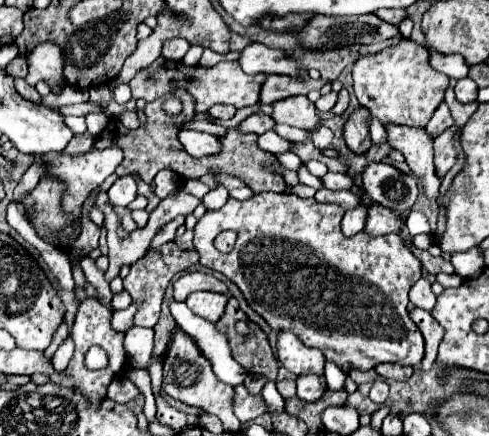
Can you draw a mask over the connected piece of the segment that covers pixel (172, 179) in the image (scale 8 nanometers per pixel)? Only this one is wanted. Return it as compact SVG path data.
M163 170L155 176L155 194L159 198L167 198L167 194L175 192L179 188L179 176L171 170Z

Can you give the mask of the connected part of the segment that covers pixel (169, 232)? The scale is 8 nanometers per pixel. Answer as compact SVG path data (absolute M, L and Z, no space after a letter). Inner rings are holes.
M179 216L179 218L175 218L175 220L171 220L165 228L161 228L157 234L155 234L155 238L151 240L149 249L157 249L163 244L167 244L167 242L171 242L173 238L175 238L175 232L177 232L177 228L181 226L185 222L185 218L183 216Z

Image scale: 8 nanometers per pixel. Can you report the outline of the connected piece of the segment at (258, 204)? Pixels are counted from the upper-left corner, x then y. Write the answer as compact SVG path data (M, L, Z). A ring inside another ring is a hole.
M263 192L263 194L257 194L249 200L233 200L229 198L227 204L219 210L207 210L205 216L197 222L195 226L195 238L193 238L193 244L195 244L195 250L199 252L199 264L201 266L207 266L211 270L217 270L221 272L227 280L235 282L237 288L241 290L241 294L245 296L247 304L273 328L273 330L289 330L293 334L297 334L307 346L313 346L313 348L319 348L325 356L325 360L329 362L335 362L343 372L349 372L349 370L371 370L373 366L381 364L381 362L397 362L397 364L407 364L407 366L415 366L423 360L423 336L419 332L419 328L415 326L415 322L411 322L409 314L407 314L407 294L409 294L409 288L421 278L421 262L413 256L413 252L403 244L401 236L399 234L385 234L385 236L369 236L365 232L359 232L355 234L355 238L345 238L341 234L341 218L343 218L343 208L337 206L337 204L319 204L315 202L313 198L309 200L303 200L295 194L275 194L275 192ZM221 230L235 230L239 234L237 238L237 244L233 248L233 252L229 254L221 254L219 250L215 250L213 246L213 240L215 240L215 234L219 234Z

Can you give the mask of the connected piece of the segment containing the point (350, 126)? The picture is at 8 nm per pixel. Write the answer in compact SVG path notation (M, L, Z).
M359 106L345 124L345 142L353 154L365 154L373 144L367 128L367 116L369 110L365 106Z

